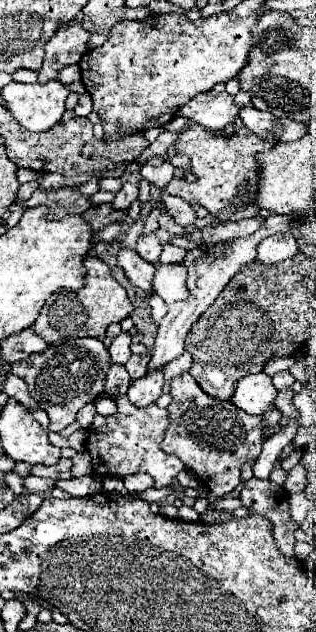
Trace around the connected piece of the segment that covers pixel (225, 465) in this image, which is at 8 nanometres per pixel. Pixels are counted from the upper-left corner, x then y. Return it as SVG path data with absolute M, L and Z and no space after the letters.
M189 372L171 380L169 428L165 432L163 450L177 456L199 482L209 488L211 497L207 514L215 510L216 499L233 492L241 484L241 468L245 462L257 460L263 442L263 418L239 410L231 400L219 400L205 394Z

